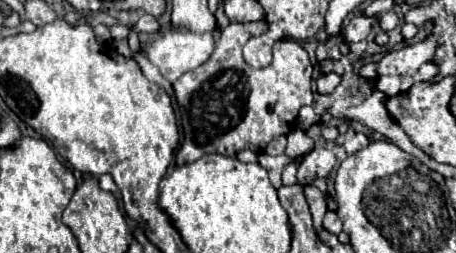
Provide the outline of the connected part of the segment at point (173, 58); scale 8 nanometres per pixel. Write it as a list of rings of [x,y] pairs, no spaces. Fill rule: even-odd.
[[[172,29],[148,45],[148,59],[170,83],[174,83],[184,73],[202,65],[214,51],[214,43],[212,33]]]

